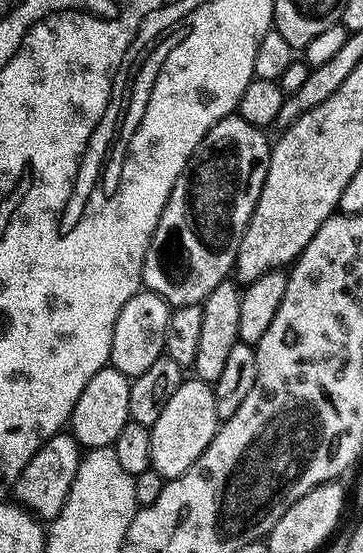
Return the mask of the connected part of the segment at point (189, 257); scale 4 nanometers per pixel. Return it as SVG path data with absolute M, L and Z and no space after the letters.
M237 112L229 114L227 118L220 119L217 124L206 133L204 140L200 140L196 152L190 157L190 163L186 165L184 172L176 180L176 184L168 196L168 204L164 204L164 212L156 224L156 232L152 236L150 247L146 253L146 259L142 265L142 280L145 289L151 290L154 294L158 294L164 301L169 302L171 307L202 304L218 284L227 281L227 279L231 277L237 260L237 249L240 248L240 240L248 228L250 217L256 208L256 200L260 200L260 192L264 188L264 180L268 176L272 142L271 139L266 139L266 134L267 131L263 129L263 127L248 124L248 120L244 120Z

